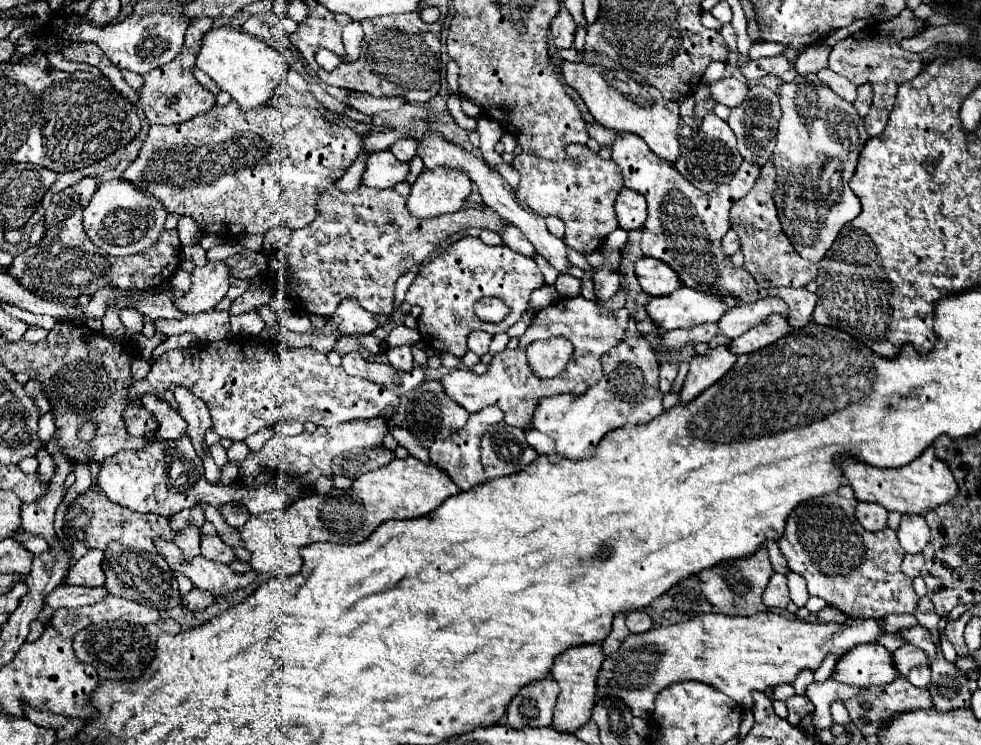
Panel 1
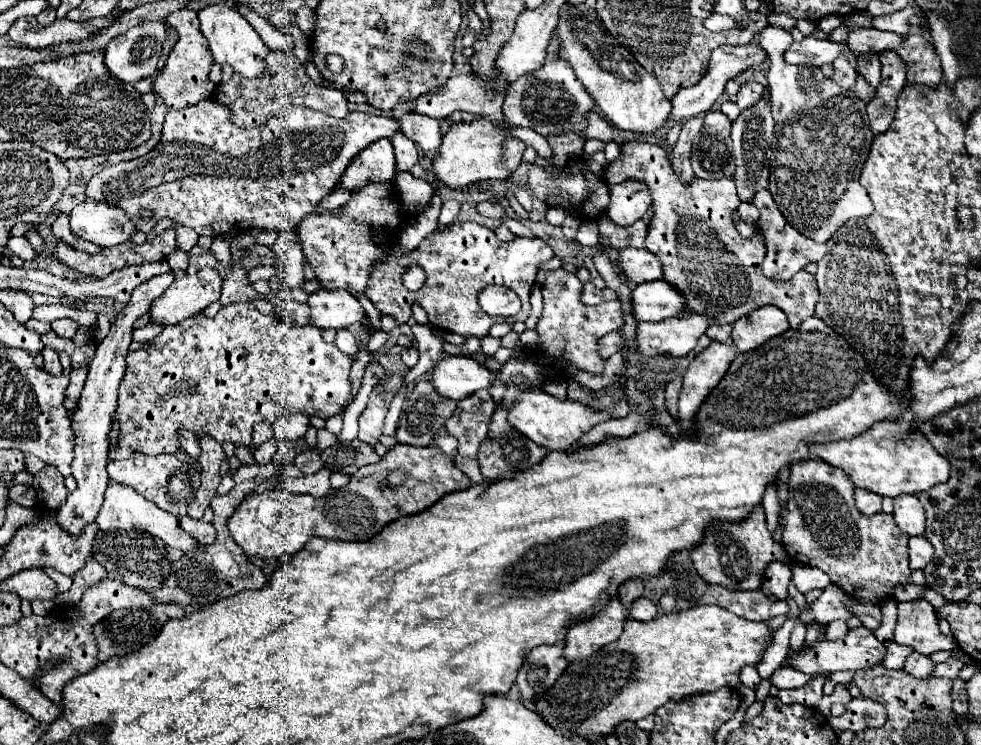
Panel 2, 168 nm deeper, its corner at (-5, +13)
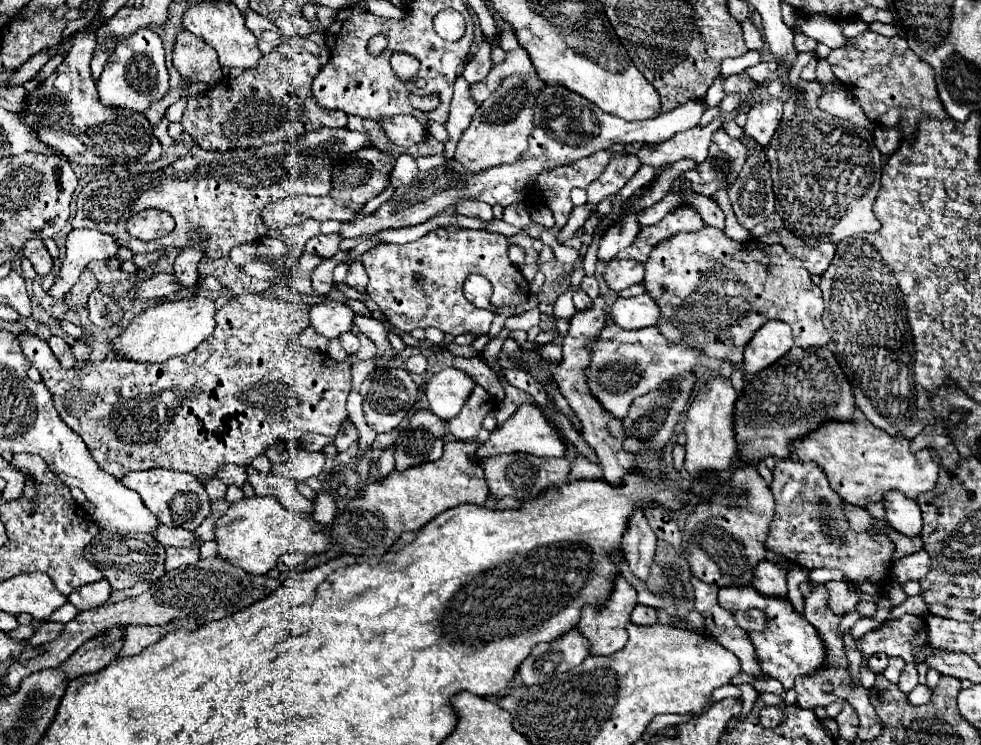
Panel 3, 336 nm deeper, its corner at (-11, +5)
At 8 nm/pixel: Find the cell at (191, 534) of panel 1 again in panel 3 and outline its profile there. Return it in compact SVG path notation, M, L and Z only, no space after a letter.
M234 464L222 466L216 476L224 477L224 484L228 487L231 485L242 487L248 478L246 468L243 466L234 466Z

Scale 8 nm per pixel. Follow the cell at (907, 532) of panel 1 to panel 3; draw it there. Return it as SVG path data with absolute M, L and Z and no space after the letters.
M884 492L884 510L888 524L906 534L918 536L922 532L922 514L918 502L904 496L904 492Z

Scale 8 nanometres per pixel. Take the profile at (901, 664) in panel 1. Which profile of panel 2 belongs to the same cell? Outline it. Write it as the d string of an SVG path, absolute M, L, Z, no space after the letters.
M890 642L888 648L886 648L886 658L884 658L884 666L890 668L890 670L900 670L904 668L904 662L906 662L906 656L912 652L910 646L902 646L902 644L896 644L896 642Z

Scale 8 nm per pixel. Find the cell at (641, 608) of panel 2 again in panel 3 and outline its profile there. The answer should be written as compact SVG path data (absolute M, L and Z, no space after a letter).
M636 604L636 608L632 610L632 616L630 620L634 624L642 624L642 626L650 626L650 624L656 624L656 610L654 608L648 608L648 606L642 606L642 604Z

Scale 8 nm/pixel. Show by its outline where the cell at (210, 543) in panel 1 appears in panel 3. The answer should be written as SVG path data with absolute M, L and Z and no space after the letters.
M158 524L156 532L152 532L152 536L162 544L162 546L174 546L174 548L186 548L196 544L194 542L194 534L184 530L184 528L170 528L164 524Z

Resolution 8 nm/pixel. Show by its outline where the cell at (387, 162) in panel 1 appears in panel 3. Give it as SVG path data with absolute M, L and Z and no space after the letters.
M368 146L368 148L360 148L360 152L352 152L352 156L346 156L346 160L342 160L342 164L338 166L338 170L332 174L332 192L328 196L320 196L320 198L288 198L288 200L280 200L274 204L266 204L266 208L262 210L262 220L264 226L268 226L270 230L282 230L282 228L290 228L296 226L298 220L318 220L318 222L326 222L326 220L352 220L354 214L358 214L364 204L378 196L390 182L388 174L392 170L392 162L394 158Z

